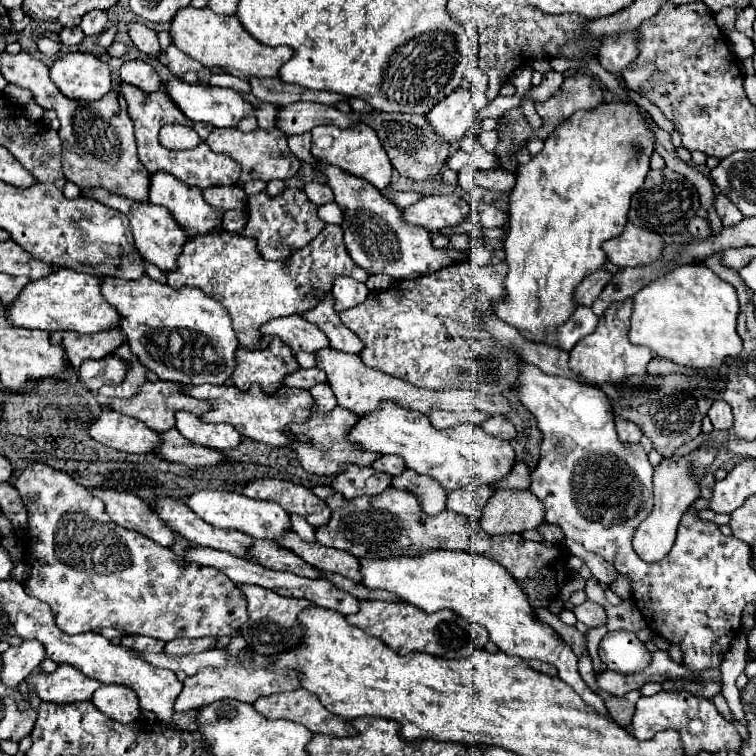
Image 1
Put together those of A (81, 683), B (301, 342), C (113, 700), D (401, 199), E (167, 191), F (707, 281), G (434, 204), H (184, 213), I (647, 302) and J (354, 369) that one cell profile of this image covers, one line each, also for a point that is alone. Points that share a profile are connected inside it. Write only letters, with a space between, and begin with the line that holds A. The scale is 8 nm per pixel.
A
B
C
D
E H
F I
G
J

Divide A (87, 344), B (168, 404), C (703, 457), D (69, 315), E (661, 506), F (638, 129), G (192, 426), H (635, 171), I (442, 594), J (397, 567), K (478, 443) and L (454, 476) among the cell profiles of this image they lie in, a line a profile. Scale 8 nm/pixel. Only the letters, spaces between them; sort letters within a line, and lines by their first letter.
A
B
C E
D
F H
G
I J
K L

